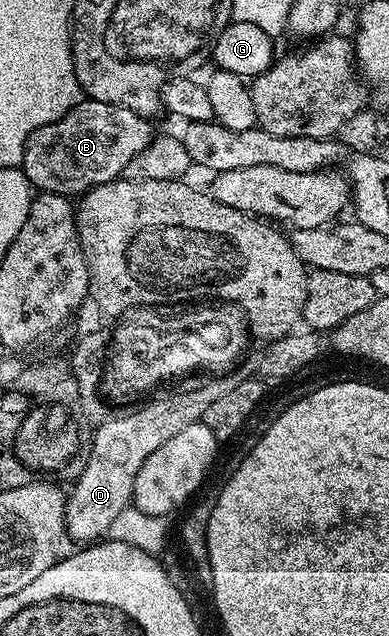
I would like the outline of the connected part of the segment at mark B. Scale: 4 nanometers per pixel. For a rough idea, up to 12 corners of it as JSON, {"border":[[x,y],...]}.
{"border":[[84,98],[26,139],[38,192],[78,198],[154,139],[147,117]]}

